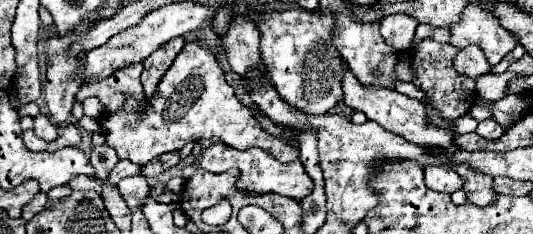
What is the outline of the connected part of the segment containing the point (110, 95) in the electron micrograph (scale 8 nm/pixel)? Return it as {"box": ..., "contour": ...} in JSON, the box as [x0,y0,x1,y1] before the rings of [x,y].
{"box":[75,64,143,112],"contour":[[[129,64],[121,70],[115,70],[107,80],[99,80],[95,84],[85,82],[75,96],[75,102],[83,102],[89,96],[97,96],[105,112],[115,112],[117,108],[121,108],[127,96],[135,96],[137,100],[143,100],[143,86],[139,80],[141,72],[143,72],[143,64]]]}

